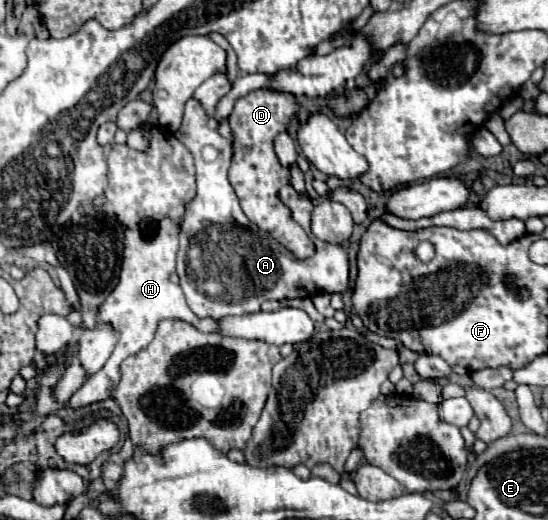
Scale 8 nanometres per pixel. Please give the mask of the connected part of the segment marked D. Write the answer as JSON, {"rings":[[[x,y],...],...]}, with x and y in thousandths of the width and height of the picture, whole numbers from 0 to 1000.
{"rings":[[[469,171],[454,183],[432,190],[425,217],[418,221],[418,240],[425,248],[425,313],[418,325],[418,348],[440,387],[443,410],[480,444],[495,448],[516,475],[524,475],[538,494],[557,498],[575,487],[571,463],[560,448],[531,421],[531,406],[513,390],[509,363],[527,352],[527,325],[509,317],[498,267],[505,256],[524,248],[524,237],[542,217],[542,190],[527,179],[509,179],[495,171]]]}

